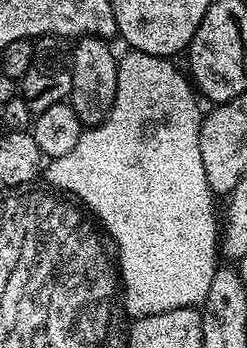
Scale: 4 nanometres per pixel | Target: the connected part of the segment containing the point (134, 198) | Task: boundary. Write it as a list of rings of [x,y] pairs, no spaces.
[[[130,49],[125,53],[129,54],[123,56],[121,54],[117,63],[118,88],[115,92],[114,103],[111,104],[106,118],[97,126],[82,129],[79,140],[75,143],[75,148],[71,148],[71,152],[67,152],[67,156],[52,159],[44,167],[43,178],[50,182],[48,185],[54,191],[64,192],[76,199],[98,223],[101,221],[105,225],[106,231],[104,230],[104,233],[106,235],[109,233],[113,237],[113,242],[117,245],[118,259],[116,258],[116,261],[119,263],[119,278],[123,283],[125,310],[130,314],[130,319],[136,320],[159,312],[171,312],[171,308],[187,308],[188,306],[197,308],[204,303],[207,292],[211,292],[211,280],[219,269],[219,261],[217,262],[217,258],[219,259],[219,214],[217,218],[216,212],[213,211],[215,195],[207,184],[207,172],[203,168],[203,156],[199,152],[203,110],[197,107],[198,95],[195,93],[190,79],[184,73],[181,75],[172,66],[172,61],[169,58],[151,56],[147,52],[139,52],[135,49]]]

